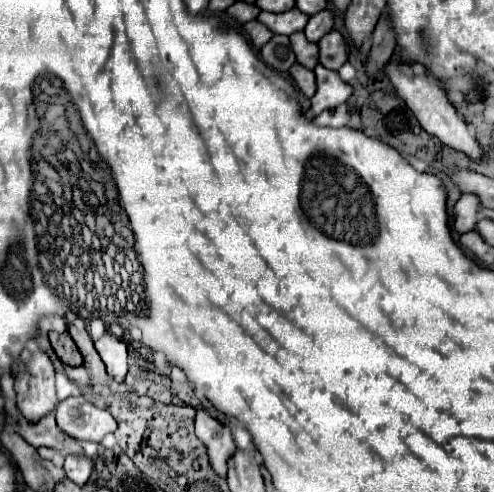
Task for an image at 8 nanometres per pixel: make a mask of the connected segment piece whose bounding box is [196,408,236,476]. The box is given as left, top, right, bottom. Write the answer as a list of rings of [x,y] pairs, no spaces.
[[[204,408],[196,414],[196,436],[208,448],[210,464],[220,476],[226,476],[226,460],[234,454],[236,444],[232,440],[232,432],[228,426],[220,424],[210,412]]]

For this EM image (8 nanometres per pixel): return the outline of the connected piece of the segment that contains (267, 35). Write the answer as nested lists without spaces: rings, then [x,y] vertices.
[[[258,20],[246,22],[244,24],[244,30],[246,30],[246,34],[250,38],[250,44],[254,46],[254,50],[260,50],[272,38],[272,32],[264,24],[260,24]]]

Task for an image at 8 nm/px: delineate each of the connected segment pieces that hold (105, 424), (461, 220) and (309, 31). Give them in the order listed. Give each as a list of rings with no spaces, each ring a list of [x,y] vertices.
[[[82,396],[62,400],[56,408],[56,422],[68,436],[92,442],[100,442],[104,434],[116,430],[112,414],[86,402]]]
[[[462,194],[462,198],[454,204],[454,230],[458,234],[474,230],[478,222],[478,196]]]
[[[322,10],[318,14],[314,14],[306,28],[304,28],[304,34],[310,42],[318,42],[324,34],[328,34],[332,30],[332,12],[330,10]]]

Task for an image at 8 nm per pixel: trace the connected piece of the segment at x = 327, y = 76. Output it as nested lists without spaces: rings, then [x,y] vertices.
[[[318,64],[314,68],[314,74],[316,74],[316,94],[310,98],[310,110],[306,114],[308,118],[318,116],[322,110],[332,110],[340,106],[352,94],[352,86],[342,82],[334,70],[326,70],[324,66]]]

